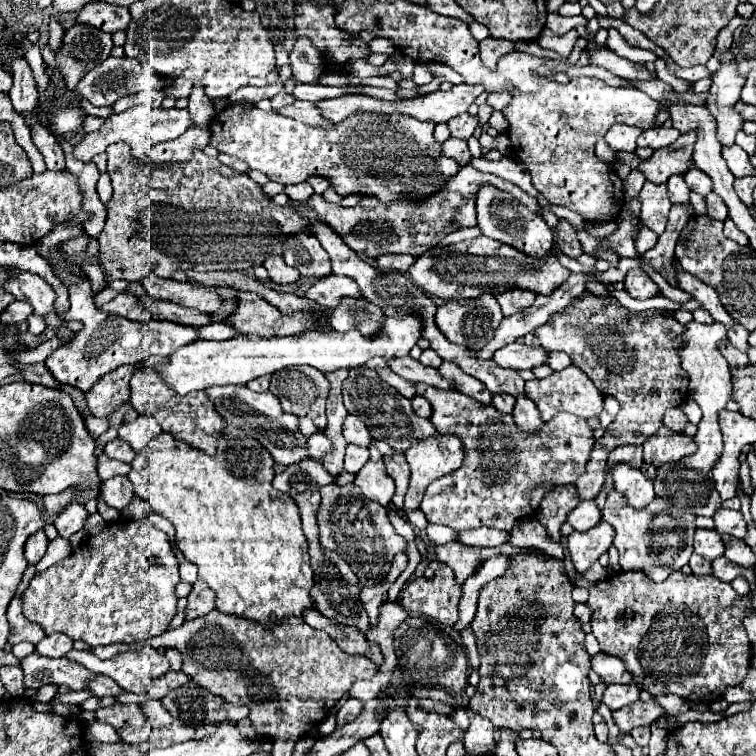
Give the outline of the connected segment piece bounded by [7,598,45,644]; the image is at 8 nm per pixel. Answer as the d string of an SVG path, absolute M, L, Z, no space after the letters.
M13 598L9 608L7 608L7 618L9 618L9 624L15 628L13 636L9 638L11 644L17 644L17 642L31 642L31 644L39 644L43 638L45 638L45 632L39 624L35 622L29 622L23 612L21 612L21 598Z

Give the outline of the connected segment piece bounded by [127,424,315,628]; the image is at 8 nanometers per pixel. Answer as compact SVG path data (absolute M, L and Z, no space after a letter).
M225 424L225 430L223 430L223 438L219 440L217 444L217 454L215 456L207 456L205 452L201 450L195 450L191 448L189 444L185 442L179 442L175 440L171 434L165 434L161 432L157 438L153 438L147 448L143 452L139 452L135 456L135 460L131 462L131 472L127 474L127 478L131 480L133 484L133 490L137 496L145 498L149 504L151 504L151 510L155 510L157 514L161 514L163 518L167 518L173 528L175 528L175 542L177 542L177 548L183 552L185 560L195 564L199 568L199 578L205 580L217 594L217 600L215 600L215 606L219 612L223 614L233 614L233 616L239 616L239 618L247 618L247 620L253 620L257 624L261 624L263 628L275 628L277 624L281 624L283 620L287 618L301 618L303 612L307 608L315 608L313 600L311 600L311 584L315 584L315 574L313 574L313 568L311 568L311 562L309 562L309 552L307 552L307 538L301 530L301 516L299 516L299 508L295 504L295 500L291 500L291 496L275 490L271 486L271 480L273 480L273 458L271 454L257 442L253 440L251 436L247 436L241 428L233 426L233 424Z

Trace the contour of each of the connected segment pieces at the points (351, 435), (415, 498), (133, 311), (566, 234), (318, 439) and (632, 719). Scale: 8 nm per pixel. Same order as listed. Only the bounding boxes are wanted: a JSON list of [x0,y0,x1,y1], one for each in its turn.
[[343,416,373,448],[405,436,463,510],[101,292,151,322],[555,218,583,258],[305,434,331,458],[613,700,663,734]]

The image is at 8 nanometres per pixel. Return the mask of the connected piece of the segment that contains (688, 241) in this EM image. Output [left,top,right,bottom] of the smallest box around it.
[675,216,739,286]

